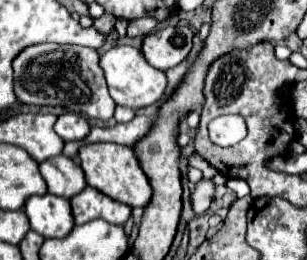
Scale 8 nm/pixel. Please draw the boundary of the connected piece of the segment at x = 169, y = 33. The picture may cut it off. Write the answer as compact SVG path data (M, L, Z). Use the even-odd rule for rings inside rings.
M165 26L143 40L141 52L147 62L159 70L169 70L183 62L193 46L193 30L189 26Z

